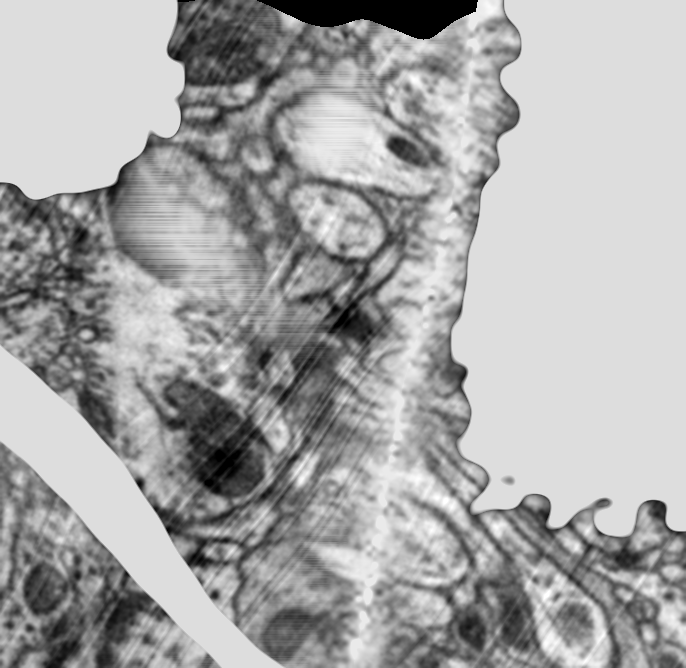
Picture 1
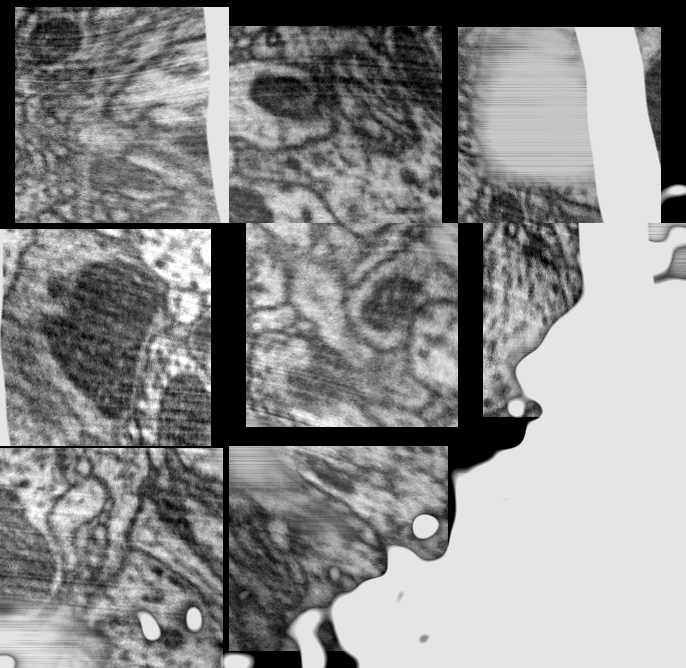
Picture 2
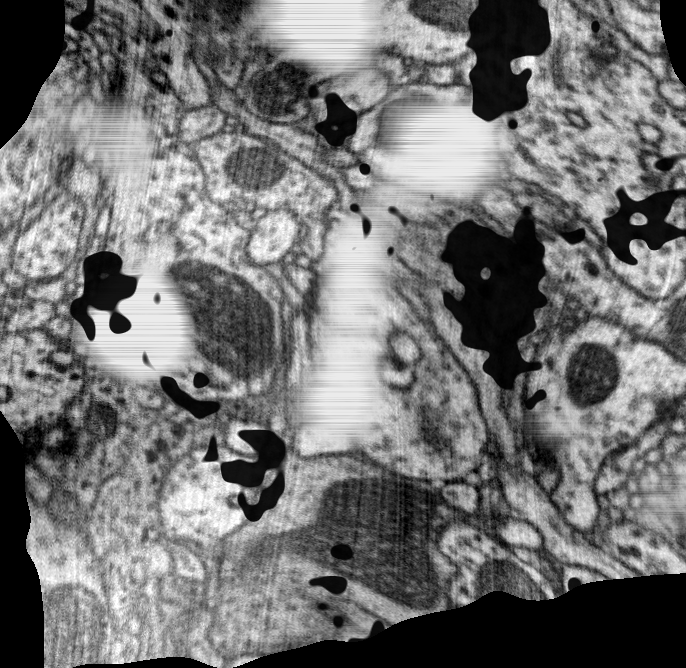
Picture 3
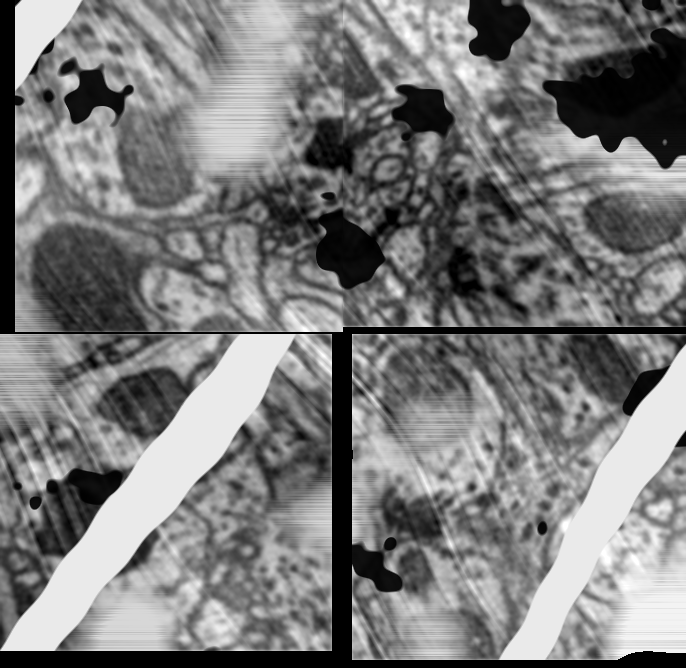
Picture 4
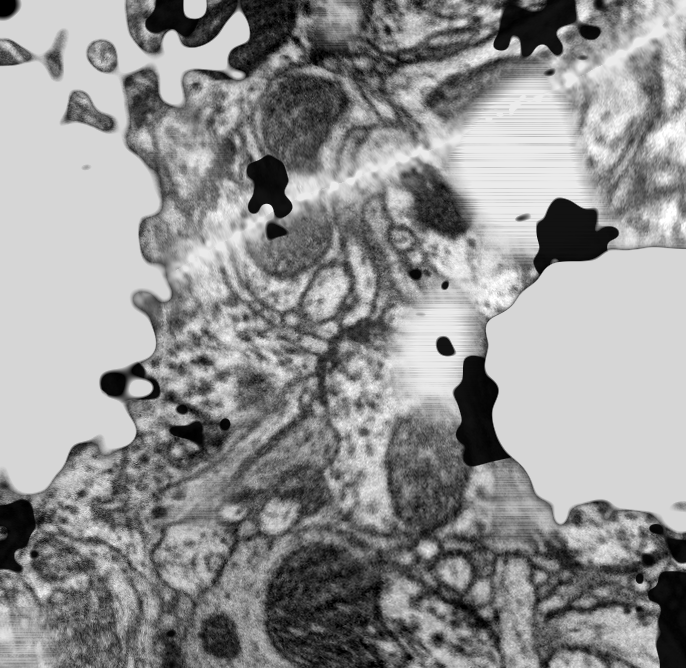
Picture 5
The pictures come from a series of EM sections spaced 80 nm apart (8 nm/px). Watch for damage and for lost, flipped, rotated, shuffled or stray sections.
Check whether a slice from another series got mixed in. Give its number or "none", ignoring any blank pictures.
none

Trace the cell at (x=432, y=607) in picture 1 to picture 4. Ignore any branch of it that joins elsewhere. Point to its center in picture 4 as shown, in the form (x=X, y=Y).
(x=186, y=244)

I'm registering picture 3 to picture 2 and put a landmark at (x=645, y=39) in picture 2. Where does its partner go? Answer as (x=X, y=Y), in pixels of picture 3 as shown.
(x=153, y=244)

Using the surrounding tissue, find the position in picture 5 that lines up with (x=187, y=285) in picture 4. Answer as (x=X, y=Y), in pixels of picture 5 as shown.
(x=448, y=622)

